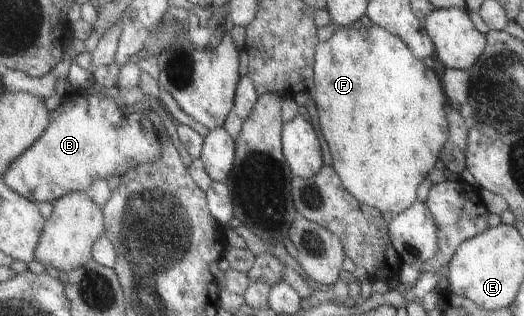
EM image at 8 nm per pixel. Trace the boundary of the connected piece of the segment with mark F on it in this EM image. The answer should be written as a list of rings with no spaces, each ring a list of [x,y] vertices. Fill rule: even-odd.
[[[372,25],[370,28],[362,27],[355,29],[352,26],[338,27],[338,30],[328,38],[328,40],[320,41],[314,53],[314,62],[312,62],[312,72],[314,80],[313,87],[310,92],[314,96],[316,110],[318,112],[318,122],[320,122],[320,134],[328,146],[328,152],[332,156],[332,168],[336,170],[336,174],[340,176],[344,188],[360,204],[366,204],[376,208],[381,213],[390,212],[392,215],[398,214],[412,206],[417,199],[417,191],[422,181],[428,177],[431,170],[435,167],[440,156],[440,151],[444,148],[444,144],[448,140],[448,122],[446,120],[446,103],[449,102],[444,90],[442,82],[438,79],[436,73],[424,65],[424,61],[416,58],[406,43],[396,35],[388,32],[385,28],[378,25]]]

